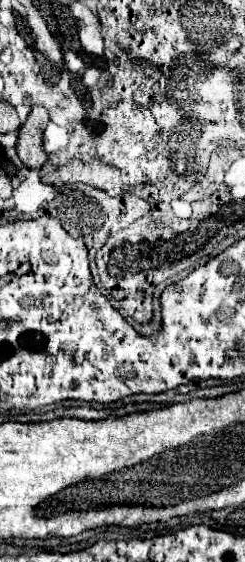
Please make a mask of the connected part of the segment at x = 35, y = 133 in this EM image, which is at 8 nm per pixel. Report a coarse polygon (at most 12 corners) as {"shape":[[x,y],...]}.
{"shape":[[33,107],[19,129],[17,155],[27,169],[47,161],[41,135],[49,123],[43,107]]}

